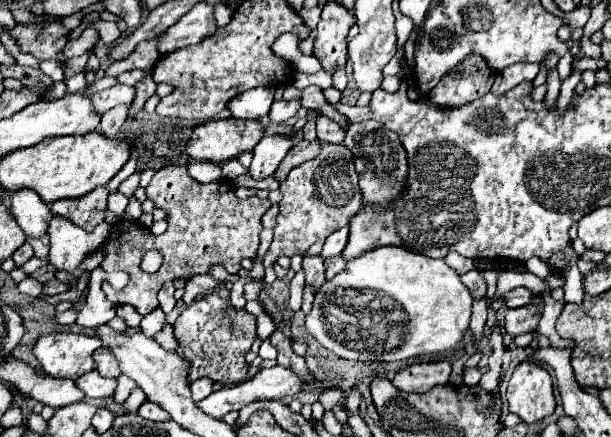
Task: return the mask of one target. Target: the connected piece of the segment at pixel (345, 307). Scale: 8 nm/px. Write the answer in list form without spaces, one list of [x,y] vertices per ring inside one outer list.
[[[376,247],[376,249],[366,251],[364,255],[356,257],[356,259],[350,259],[342,273],[338,273],[334,279],[326,281],[318,289],[318,295],[314,297],[312,311],[306,315],[306,329],[314,339],[318,339],[320,345],[324,345],[328,351],[336,353],[342,359],[352,359],[352,361],[400,361],[400,359],[408,359],[408,357],[434,355],[434,353],[444,353],[444,351],[456,349],[462,343],[462,339],[468,331],[470,309],[472,309],[472,295],[470,295],[468,287],[460,281],[460,275],[444,263],[444,259],[430,259],[426,255],[412,253],[412,251],[406,251],[402,247]]]

